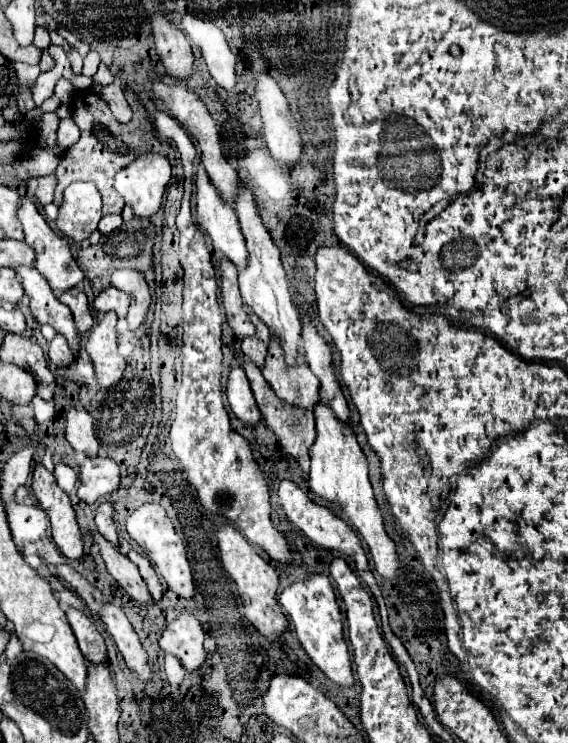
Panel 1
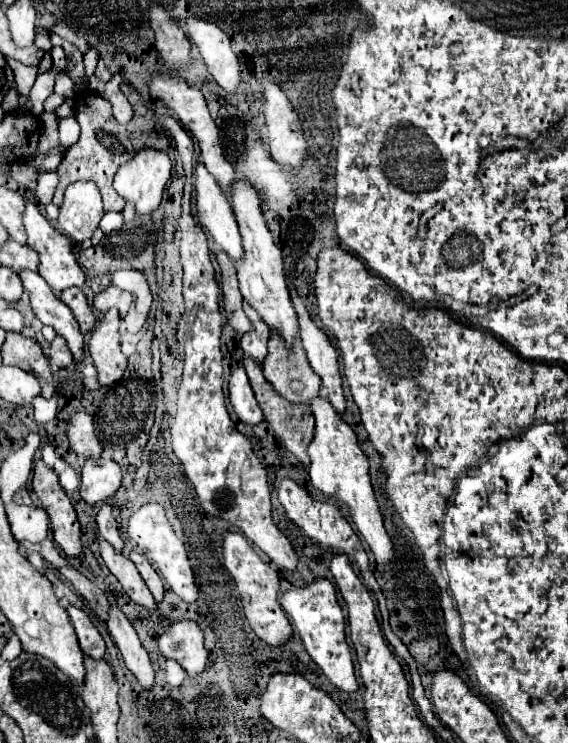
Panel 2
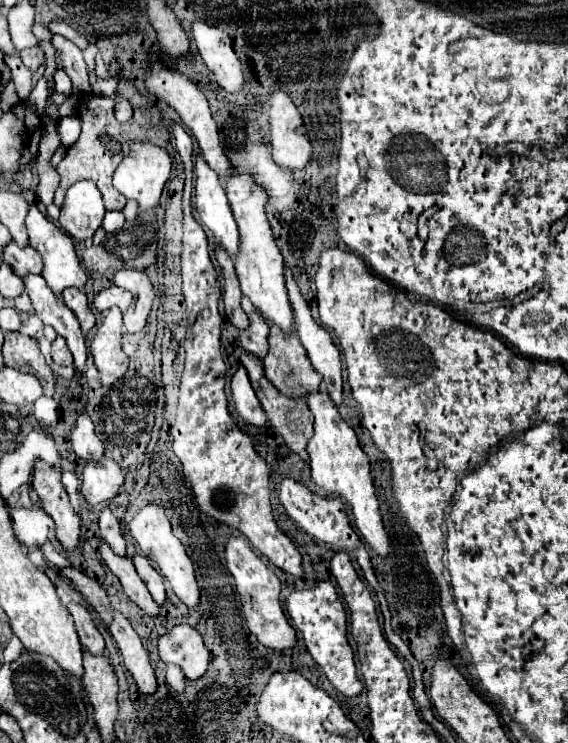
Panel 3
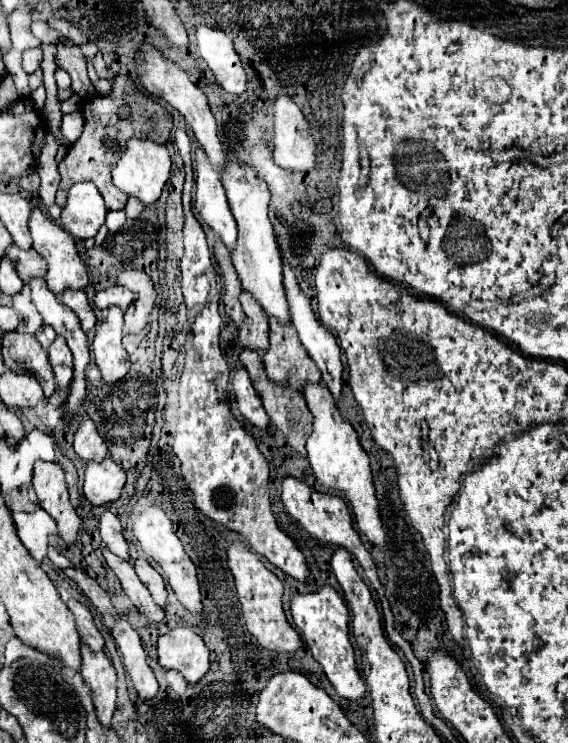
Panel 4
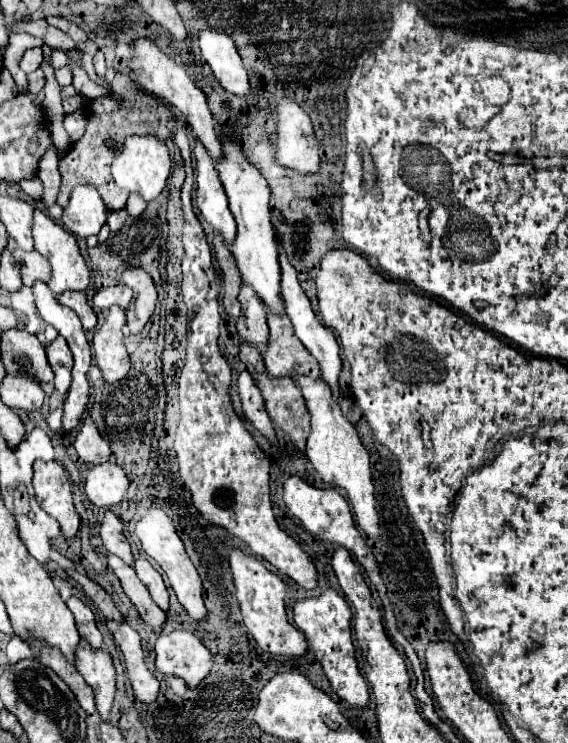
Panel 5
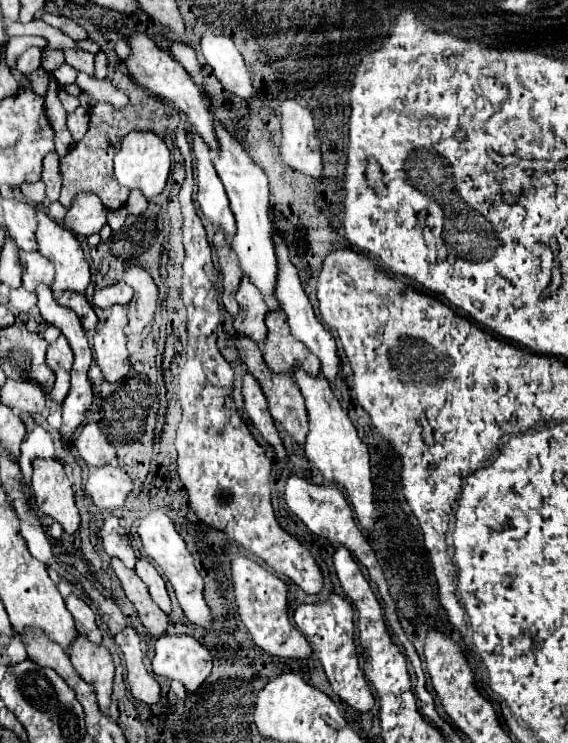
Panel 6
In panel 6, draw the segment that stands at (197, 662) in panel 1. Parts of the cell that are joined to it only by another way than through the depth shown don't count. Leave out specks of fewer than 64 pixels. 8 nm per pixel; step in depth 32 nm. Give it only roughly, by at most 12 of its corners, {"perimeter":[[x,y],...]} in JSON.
{"perimeter":[[196,638],[156,640],[152,672],[194,694],[212,670]]}

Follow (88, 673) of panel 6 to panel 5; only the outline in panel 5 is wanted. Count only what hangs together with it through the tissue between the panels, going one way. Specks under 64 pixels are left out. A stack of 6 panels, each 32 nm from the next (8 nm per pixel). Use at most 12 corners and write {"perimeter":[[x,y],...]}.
{"perimeter":[[80,640],[74,666],[108,720],[116,690],[110,654]]}

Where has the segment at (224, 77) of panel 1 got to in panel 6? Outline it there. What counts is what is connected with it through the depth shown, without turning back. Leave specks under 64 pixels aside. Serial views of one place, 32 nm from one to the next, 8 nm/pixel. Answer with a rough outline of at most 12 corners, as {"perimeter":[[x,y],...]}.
{"perimeter":[[206,32],[202,54],[222,86],[242,100],[252,78],[232,38]]}

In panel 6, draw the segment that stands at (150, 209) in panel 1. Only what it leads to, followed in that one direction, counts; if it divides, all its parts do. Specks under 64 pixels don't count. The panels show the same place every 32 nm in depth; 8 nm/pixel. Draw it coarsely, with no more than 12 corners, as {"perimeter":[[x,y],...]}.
{"perimeter":[[132,130],[114,176],[146,198],[162,192],[170,150],[158,134]]}

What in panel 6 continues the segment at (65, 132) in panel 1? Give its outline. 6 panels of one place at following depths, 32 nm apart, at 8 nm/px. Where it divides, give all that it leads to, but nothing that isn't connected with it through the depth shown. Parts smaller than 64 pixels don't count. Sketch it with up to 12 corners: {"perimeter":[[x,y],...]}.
{"perimeter":[[76,108],[68,116],[68,130],[78,142],[88,130],[88,110]]}

